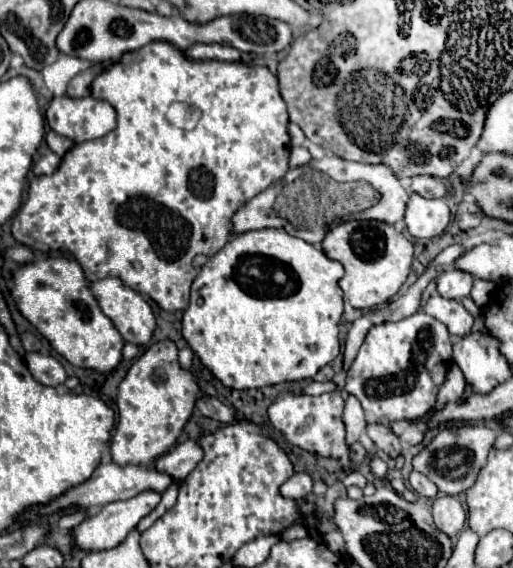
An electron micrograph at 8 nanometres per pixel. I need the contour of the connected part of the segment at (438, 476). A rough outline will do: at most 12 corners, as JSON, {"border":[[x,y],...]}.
{"border":[[488,425],[446,427],[412,459],[440,493],[476,481],[494,445]]}

